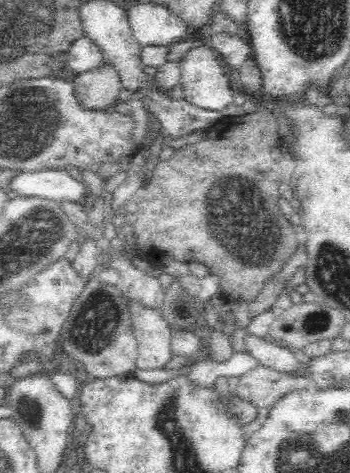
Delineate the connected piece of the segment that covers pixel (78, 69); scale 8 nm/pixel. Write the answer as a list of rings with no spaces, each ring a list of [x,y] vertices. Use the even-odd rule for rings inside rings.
[[[87,36],[77,39],[70,46],[69,56],[67,69],[75,75],[87,73],[106,63],[101,47]]]

